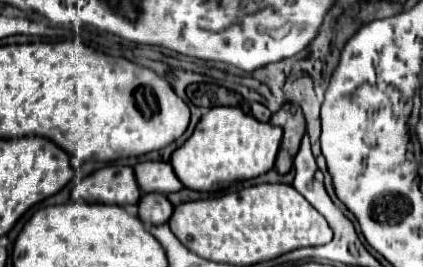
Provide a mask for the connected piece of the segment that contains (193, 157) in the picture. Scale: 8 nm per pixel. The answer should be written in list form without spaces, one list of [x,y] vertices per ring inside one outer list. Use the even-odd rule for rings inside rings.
[[[213,107],[197,123],[193,135],[173,151],[171,167],[179,181],[193,191],[215,193],[237,181],[255,179],[273,169],[283,131],[271,123],[261,123],[239,107]]]

